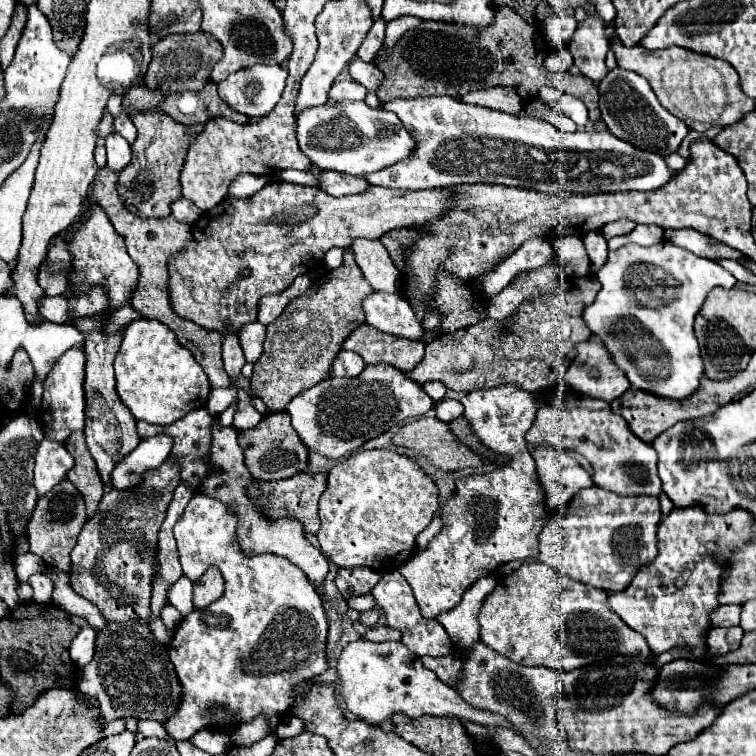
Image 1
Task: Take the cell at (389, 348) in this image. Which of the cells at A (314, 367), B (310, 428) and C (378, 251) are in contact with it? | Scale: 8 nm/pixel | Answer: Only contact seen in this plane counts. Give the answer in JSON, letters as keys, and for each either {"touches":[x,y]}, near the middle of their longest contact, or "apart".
{"A":{"touches":[350,334]},"B":{"touches":[387,364]},"C":"apart"}

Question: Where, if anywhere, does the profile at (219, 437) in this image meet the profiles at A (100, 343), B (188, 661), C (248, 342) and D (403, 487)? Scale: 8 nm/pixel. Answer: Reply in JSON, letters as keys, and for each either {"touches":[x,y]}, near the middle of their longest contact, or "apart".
{"A":{"touches":[136,431]},"B":{"touches":[260,553]},"C":"apart","D":{"touches":[323,554]}}

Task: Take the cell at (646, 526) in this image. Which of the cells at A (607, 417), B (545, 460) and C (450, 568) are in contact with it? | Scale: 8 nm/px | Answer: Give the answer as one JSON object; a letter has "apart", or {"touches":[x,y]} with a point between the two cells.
{"A":{"touches":[630,495]},"B":{"touches":[566,503]},"C":{"touches":[538,539]}}

